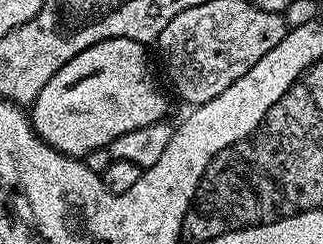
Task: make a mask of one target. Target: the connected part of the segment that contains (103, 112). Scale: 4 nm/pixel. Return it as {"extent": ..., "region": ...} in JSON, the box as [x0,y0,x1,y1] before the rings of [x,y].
{"extent":[31,38,169,158],"region":[[[111,38],[92,44],[87,50],[75,54],[75,58],[71,58],[71,62],[60,68],[49,79],[47,86],[39,90],[31,105],[31,119],[37,137],[47,142],[47,146],[51,146],[56,152],[83,158],[91,150],[108,148],[110,142],[119,138],[119,134],[127,134],[127,130],[166,119],[165,111],[169,108],[169,100],[153,77],[153,68],[149,65],[149,56],[145,52],[148,52],[146,45],[131,38]]]}

